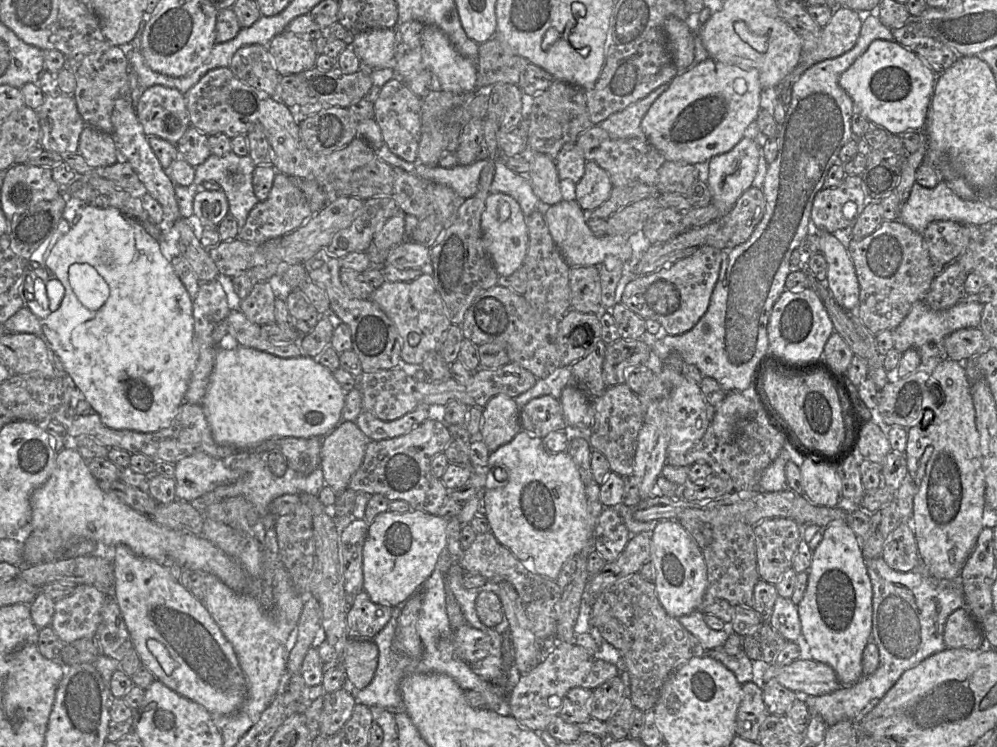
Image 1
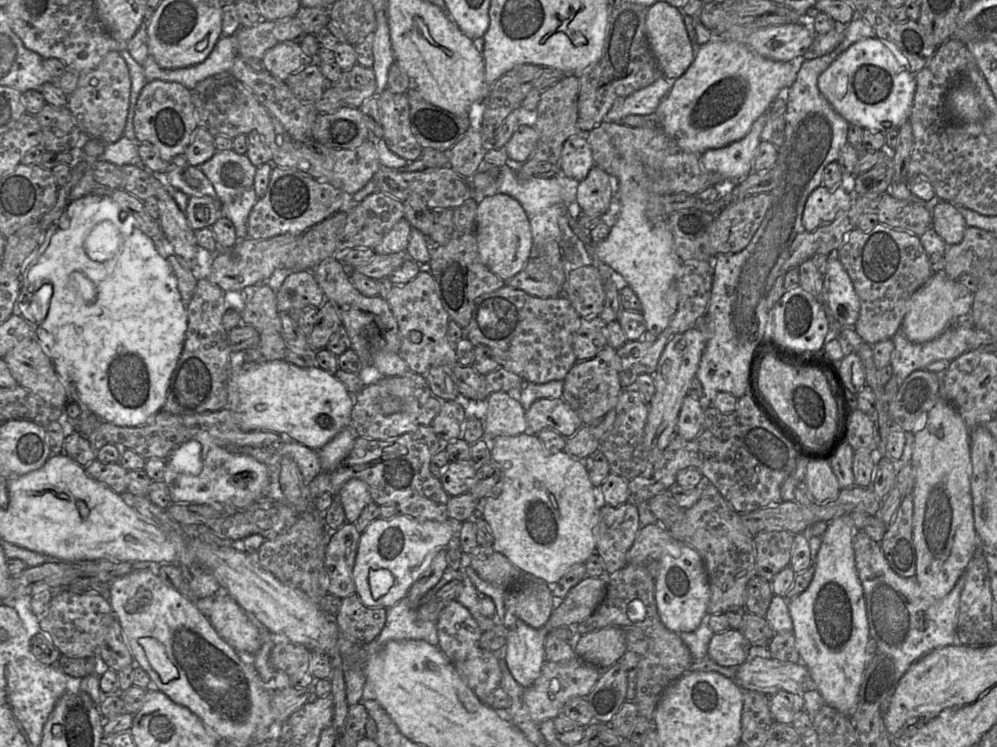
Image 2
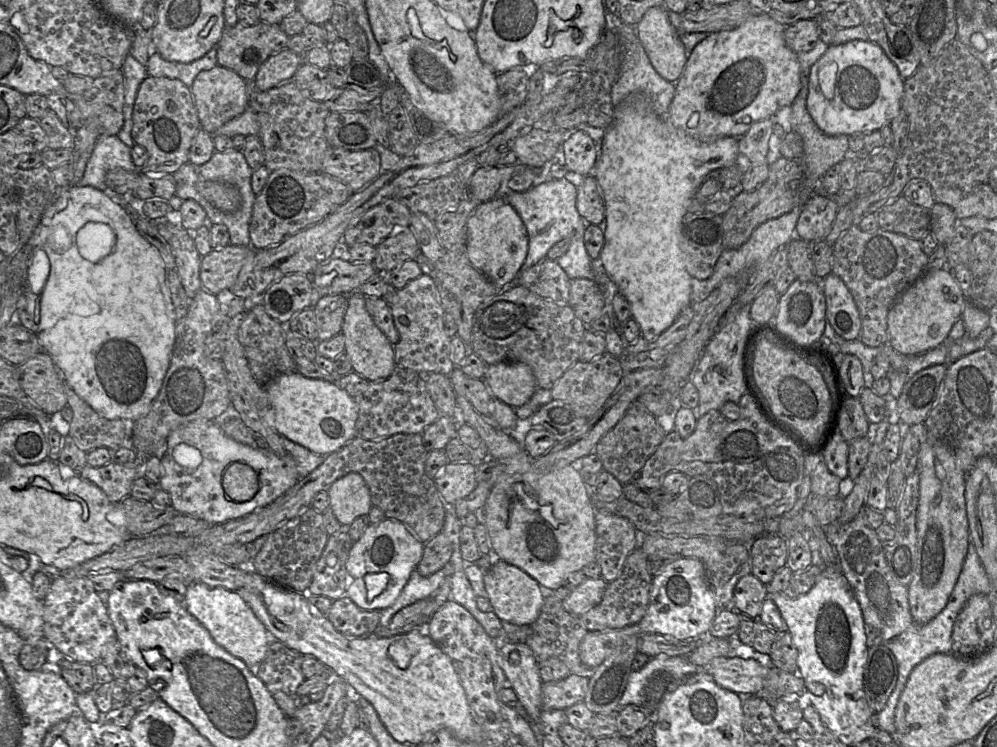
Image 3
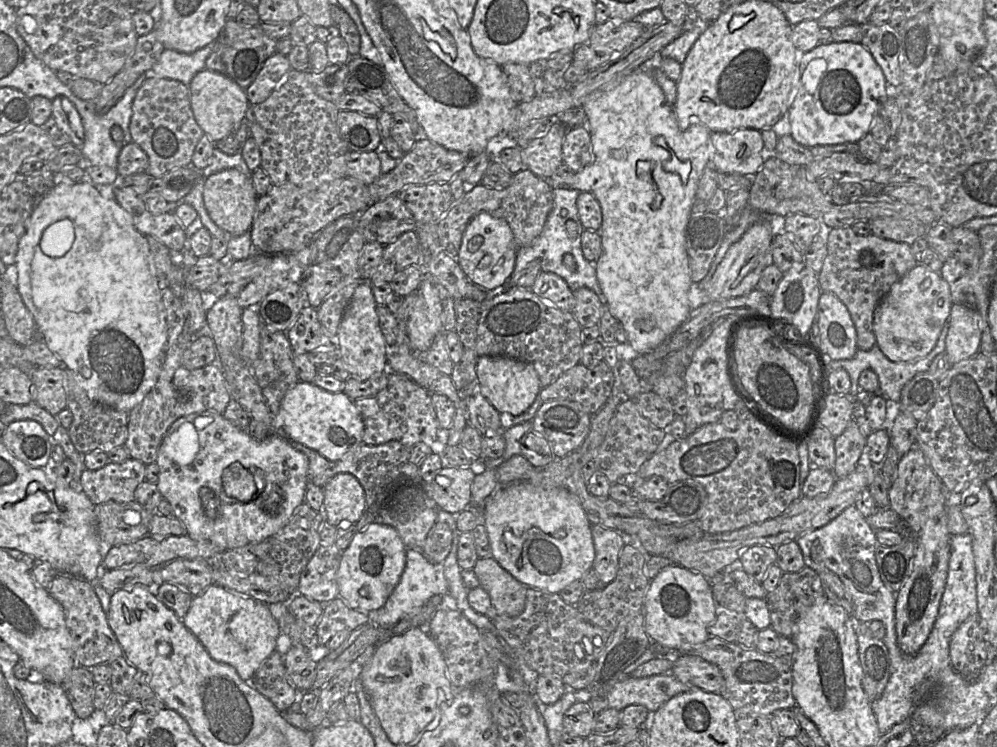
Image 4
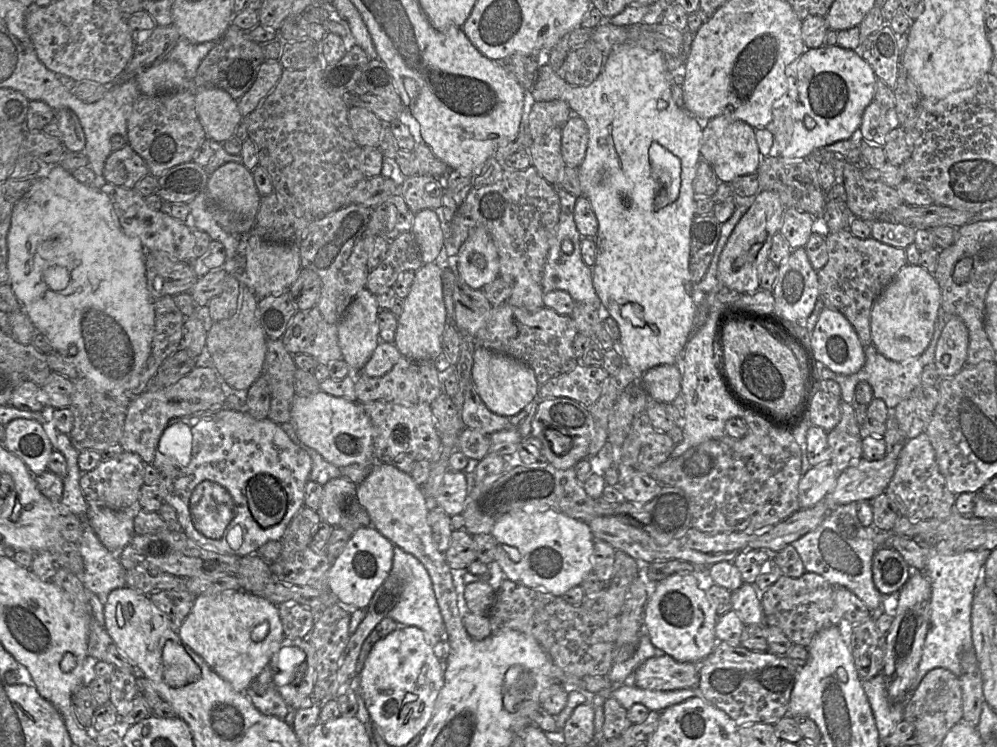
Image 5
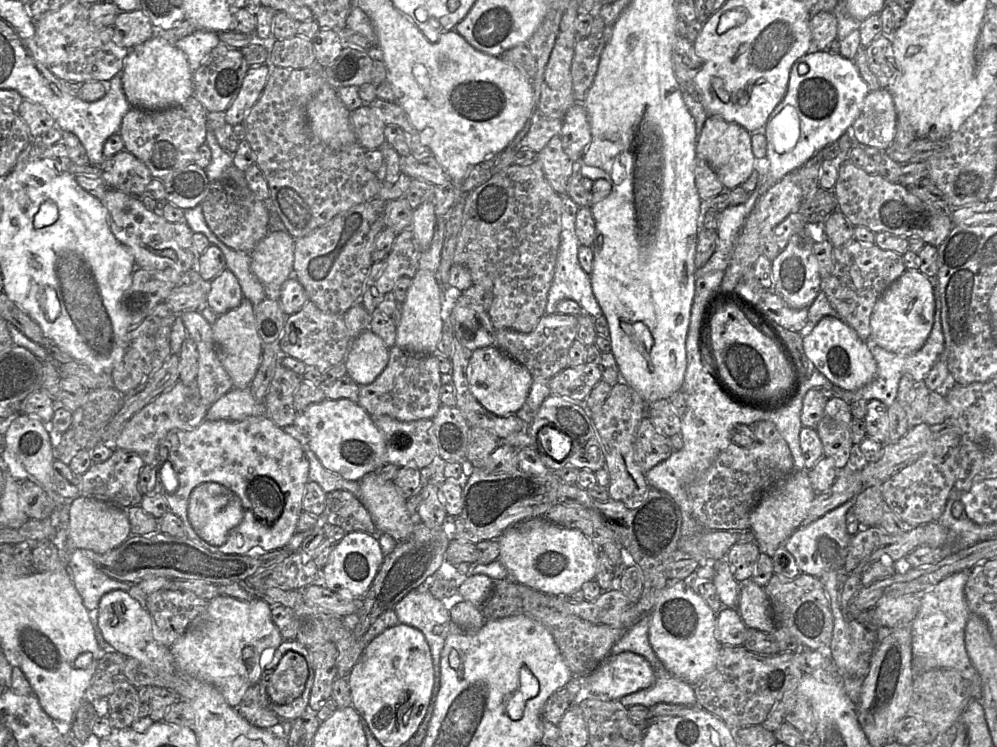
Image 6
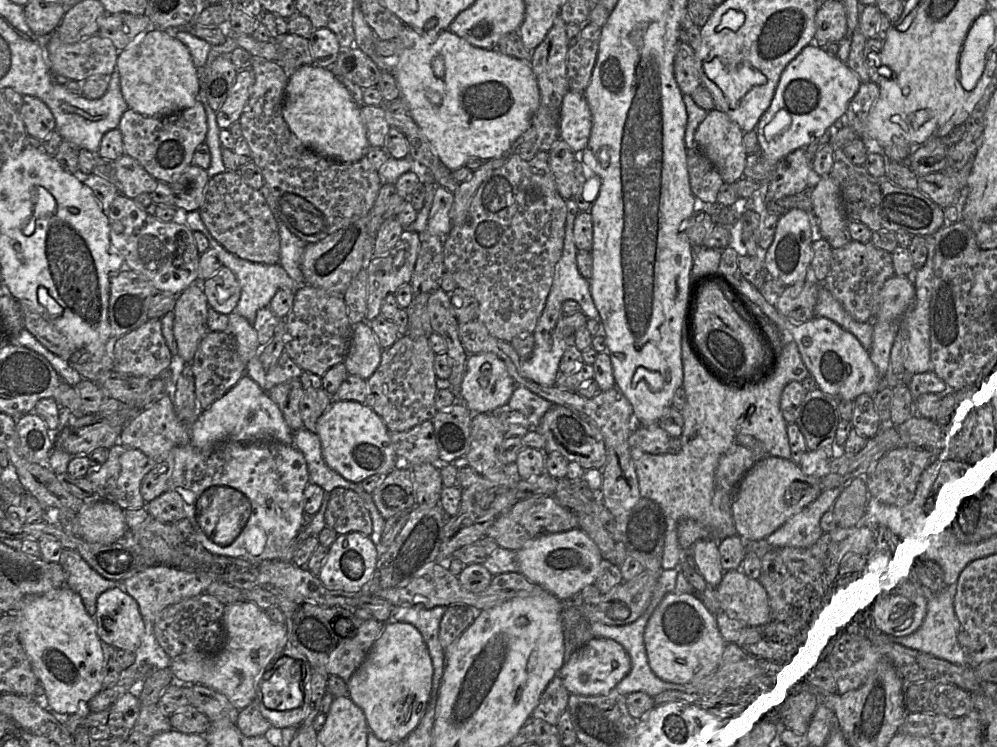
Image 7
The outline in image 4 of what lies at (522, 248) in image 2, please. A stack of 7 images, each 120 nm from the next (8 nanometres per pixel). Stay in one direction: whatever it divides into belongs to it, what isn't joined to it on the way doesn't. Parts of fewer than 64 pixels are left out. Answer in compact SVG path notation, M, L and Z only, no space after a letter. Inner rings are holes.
M487 212L474 216L462 237L457 260L467 277L489 293L505 289L516 264L517 244L506 220L495 218Z

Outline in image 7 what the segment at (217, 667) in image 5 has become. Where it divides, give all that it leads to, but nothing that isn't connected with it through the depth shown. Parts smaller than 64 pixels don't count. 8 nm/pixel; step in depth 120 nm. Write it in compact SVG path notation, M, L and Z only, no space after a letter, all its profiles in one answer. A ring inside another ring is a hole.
M246 600L225 606L223 624L226 642L221 651L215 655L198 651L180 654L171 659L170 669L174 679L211 688L242 710L255 700L257 684L267 671L267 665L288 643L287 628L285 623L273 622L265 610Z

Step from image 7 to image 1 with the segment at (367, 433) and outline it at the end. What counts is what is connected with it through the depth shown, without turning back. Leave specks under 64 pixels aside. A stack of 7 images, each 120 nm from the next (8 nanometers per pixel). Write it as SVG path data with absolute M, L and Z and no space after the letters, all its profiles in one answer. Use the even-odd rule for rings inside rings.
M236 345L233 348L218 349L201 406L213 440L220 446L242 451L270 438L326 436L341 422L345 395L333 373L310 356L281 358L251 347Z

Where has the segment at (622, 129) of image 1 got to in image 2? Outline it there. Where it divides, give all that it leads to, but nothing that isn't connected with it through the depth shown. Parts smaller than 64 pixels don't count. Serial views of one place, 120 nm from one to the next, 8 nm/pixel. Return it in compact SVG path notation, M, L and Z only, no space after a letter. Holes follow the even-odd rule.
M662 76L651 85L618 99L612 105L604 121L621 124L628 115L653 115L670 88L671 81Z

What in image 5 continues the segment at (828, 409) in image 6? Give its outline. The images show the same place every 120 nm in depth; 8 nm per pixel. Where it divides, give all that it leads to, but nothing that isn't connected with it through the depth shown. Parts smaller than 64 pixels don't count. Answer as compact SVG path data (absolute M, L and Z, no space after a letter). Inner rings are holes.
M841 402L841 418L836 427L827 433L830 464L838 473L859 460L862 454L862 434L852 404Z

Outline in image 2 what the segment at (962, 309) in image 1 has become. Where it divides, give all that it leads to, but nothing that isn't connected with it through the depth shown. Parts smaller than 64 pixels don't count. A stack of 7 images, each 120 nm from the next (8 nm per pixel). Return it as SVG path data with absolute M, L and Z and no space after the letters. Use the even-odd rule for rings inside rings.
M951 327L935 339L922 343L914 343L906 338L902 330L899 330L893 337L895 347L890 361L893 374L904 380L912 372L924 369L933 362L954 360L961 354L969 351L968 339L974 334L974 331L975 327Z

